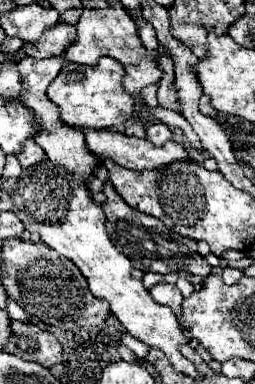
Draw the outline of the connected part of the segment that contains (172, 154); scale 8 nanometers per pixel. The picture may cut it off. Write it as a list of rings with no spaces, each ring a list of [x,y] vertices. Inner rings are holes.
[[[83,130],[85,134],[85,142],[87,142],[87,148],[99,158],[99,160],[105,160],[105,158],[111,158],[113,162],[117,162],[119,166],[125,166],[129,170],[155,170],[155,168],[161,168],[161,166],[167,166],[171,162],[191,162],[189,158],[189,152],[183,148],[183,144],[171,140],[163,146],[153,146],[149,140],[139,140],[139,138],[131,138],[131,136],[125,136],[121,132],[111,132],[111,130]]]

